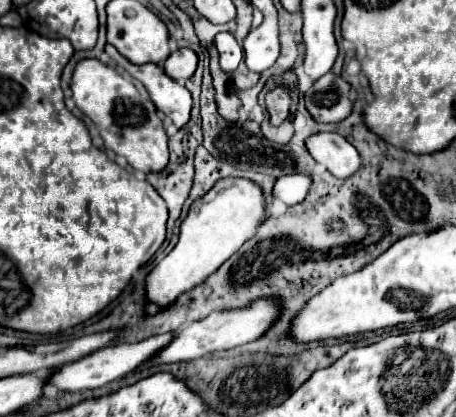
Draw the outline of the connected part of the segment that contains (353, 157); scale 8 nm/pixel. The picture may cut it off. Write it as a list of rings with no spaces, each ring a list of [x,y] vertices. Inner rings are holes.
[[[317,133],[309,137],[307,149],[319,165],[323,165],[331,175],[339,179],[355,175],[355,171],[361,167],[357,149],[337,133]]]

